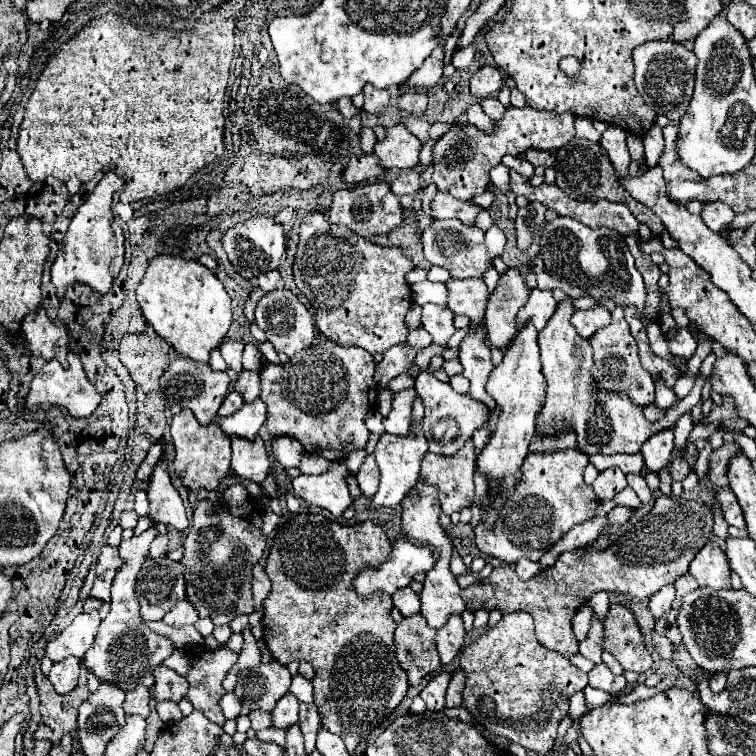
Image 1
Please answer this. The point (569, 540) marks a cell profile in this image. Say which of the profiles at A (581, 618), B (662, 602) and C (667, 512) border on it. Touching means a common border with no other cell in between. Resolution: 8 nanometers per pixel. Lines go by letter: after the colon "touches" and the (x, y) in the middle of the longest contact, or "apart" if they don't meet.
A: apart
B: apart
C: touches (564, 552)

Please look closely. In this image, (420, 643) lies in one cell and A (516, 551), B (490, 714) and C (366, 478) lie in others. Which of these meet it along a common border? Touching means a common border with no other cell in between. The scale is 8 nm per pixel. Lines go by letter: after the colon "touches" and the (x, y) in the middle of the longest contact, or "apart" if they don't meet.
A: apart
B: apart
C: apart

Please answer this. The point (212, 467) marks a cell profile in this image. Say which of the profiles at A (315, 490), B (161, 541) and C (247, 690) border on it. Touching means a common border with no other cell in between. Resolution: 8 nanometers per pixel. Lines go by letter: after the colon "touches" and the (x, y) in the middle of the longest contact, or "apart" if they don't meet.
A: apart
B: apart
C: apart

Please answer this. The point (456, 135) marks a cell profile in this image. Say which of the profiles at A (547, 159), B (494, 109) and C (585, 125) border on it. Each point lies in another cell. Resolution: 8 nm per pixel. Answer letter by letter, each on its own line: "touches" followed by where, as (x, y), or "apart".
A: touches (537, 149)
B: touches (502, 116)
C: touches (574, 126)

